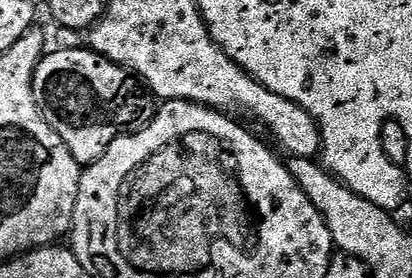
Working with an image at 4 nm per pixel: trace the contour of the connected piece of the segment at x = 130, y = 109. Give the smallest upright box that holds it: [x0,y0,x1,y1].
[33,47,157,167]

